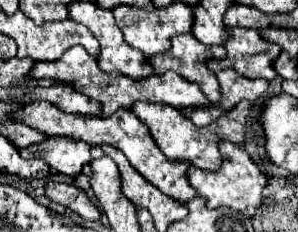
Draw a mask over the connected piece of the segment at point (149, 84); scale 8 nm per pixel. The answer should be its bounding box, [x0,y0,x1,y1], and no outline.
[32,46,212,116]

